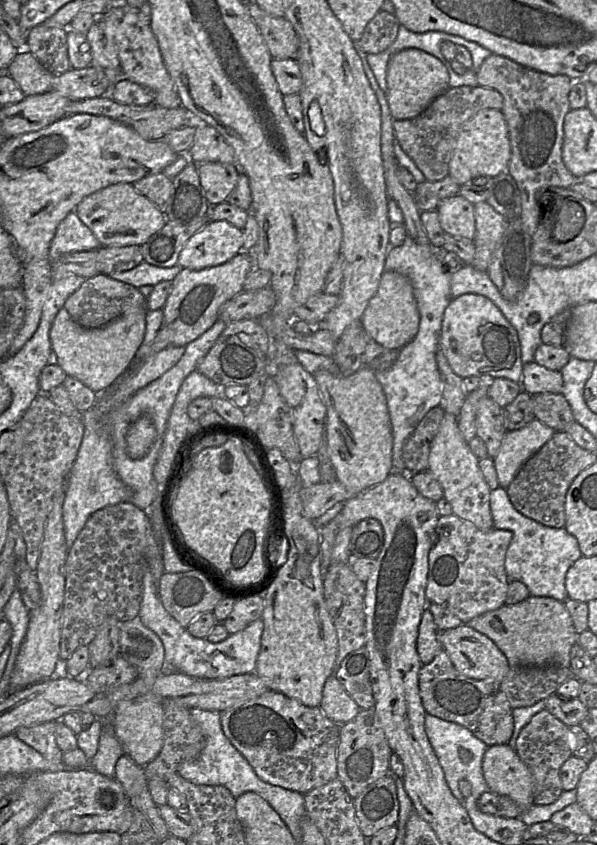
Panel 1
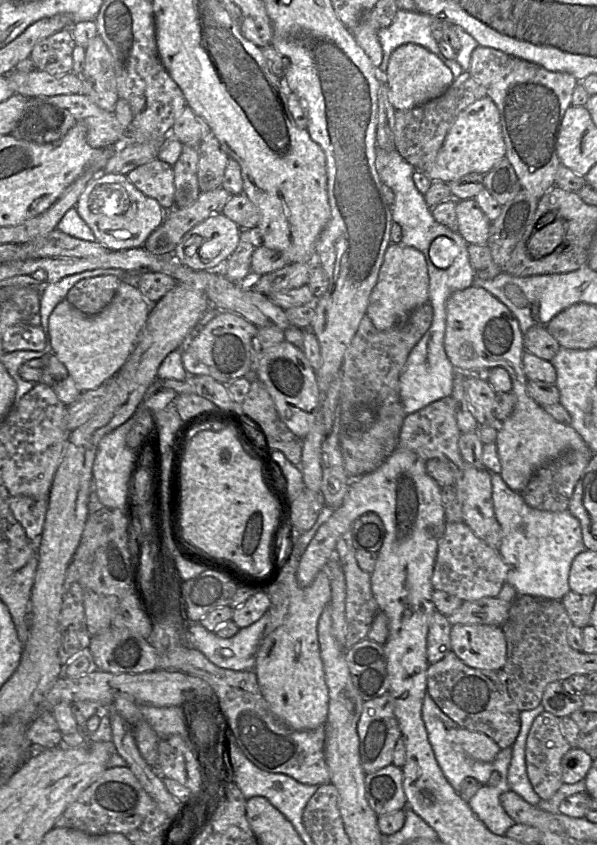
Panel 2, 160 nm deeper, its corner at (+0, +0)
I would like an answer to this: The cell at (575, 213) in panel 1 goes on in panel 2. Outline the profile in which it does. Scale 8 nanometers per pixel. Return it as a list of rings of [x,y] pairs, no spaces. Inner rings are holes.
[[[556,218],[551,224],[533,233],[527,241],[527,251],[533,259],[552,253],[563,241],[567,223]]]

